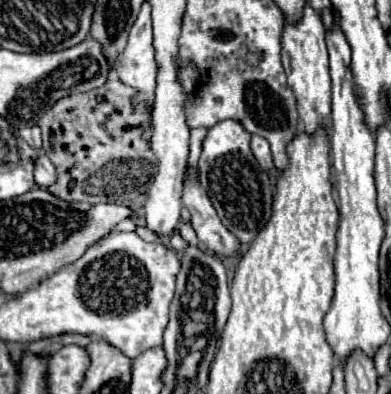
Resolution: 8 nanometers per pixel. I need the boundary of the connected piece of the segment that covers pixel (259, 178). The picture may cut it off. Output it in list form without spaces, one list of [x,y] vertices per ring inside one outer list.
[[[221,120],[207,132],[203,152],[199,156],[199,182],[207,188],[207,196],[211,198],[225,228],[231,230],[243,244],[253,242],[271,218],[273,190],[269,174],[259,166],[251,152],[251,134],[239,120]]]

